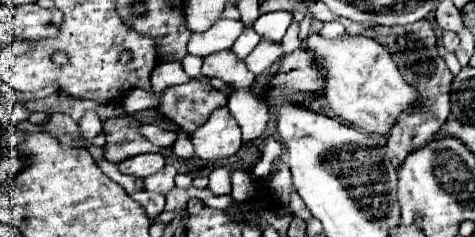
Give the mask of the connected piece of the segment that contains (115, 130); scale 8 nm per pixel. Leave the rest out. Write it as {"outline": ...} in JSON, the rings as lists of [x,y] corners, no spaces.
{"outline":[[[130,115],[110,117],[104,121],[104,157],[110,163],[122,163],[140,153],[160,153],[160,147],[152,145],[140,135],[140,123]]]}

